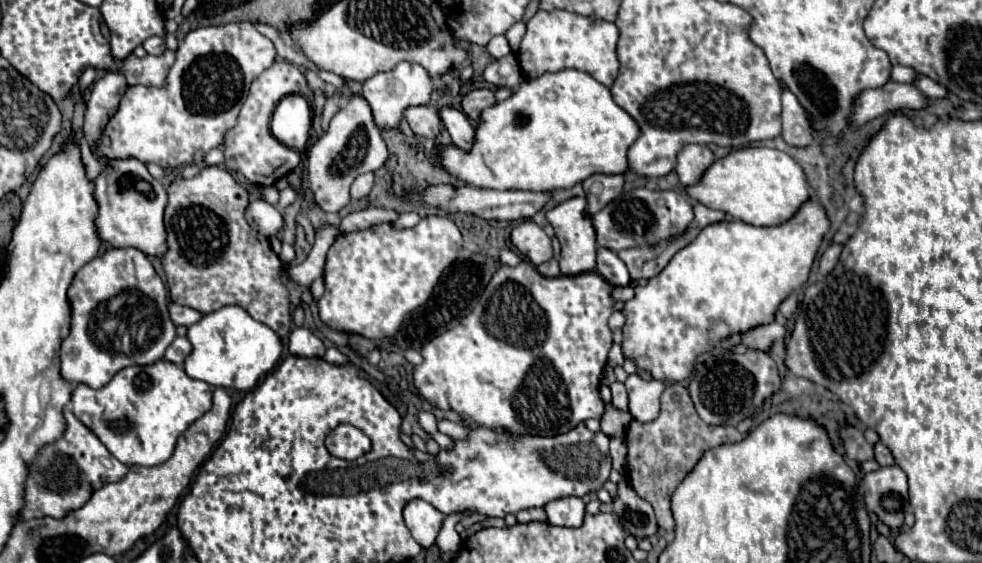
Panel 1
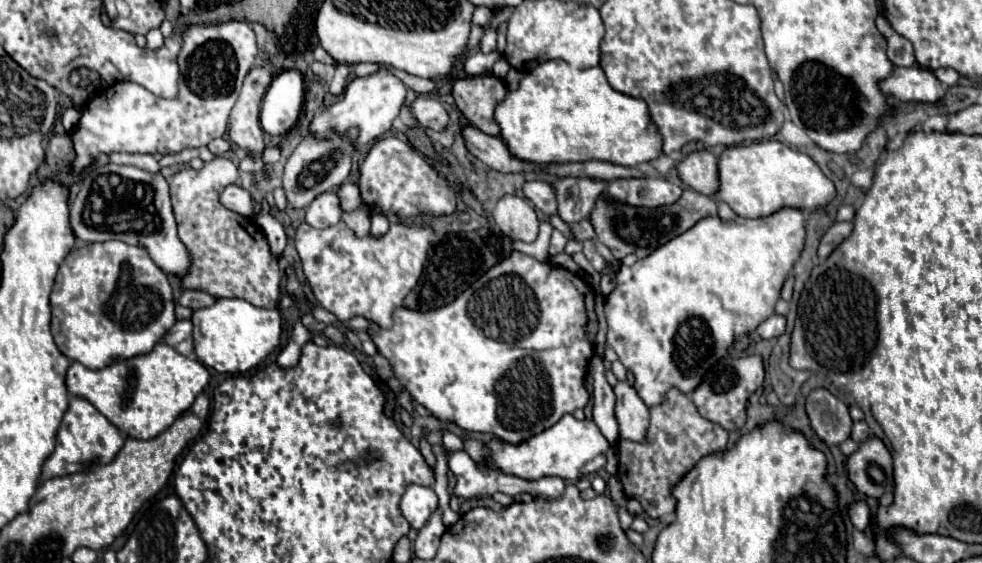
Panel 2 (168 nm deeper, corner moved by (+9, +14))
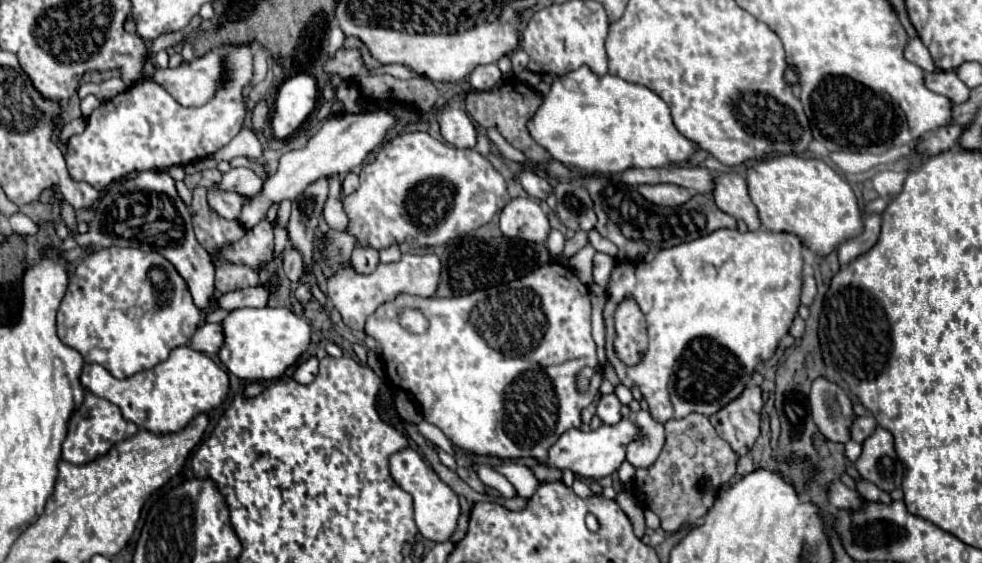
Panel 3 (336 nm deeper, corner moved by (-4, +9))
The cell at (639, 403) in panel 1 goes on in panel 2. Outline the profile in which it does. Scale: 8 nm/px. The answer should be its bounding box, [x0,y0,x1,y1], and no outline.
[614,383,648,443]

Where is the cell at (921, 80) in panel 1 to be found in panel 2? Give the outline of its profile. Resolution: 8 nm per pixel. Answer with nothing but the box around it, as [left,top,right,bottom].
[934,69,960,87]

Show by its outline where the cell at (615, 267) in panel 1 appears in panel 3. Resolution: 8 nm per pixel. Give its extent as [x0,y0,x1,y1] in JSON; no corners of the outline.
[593,252,615,290]

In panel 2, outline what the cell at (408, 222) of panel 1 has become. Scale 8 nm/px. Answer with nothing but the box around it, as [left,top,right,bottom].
[370,213,388,237]

